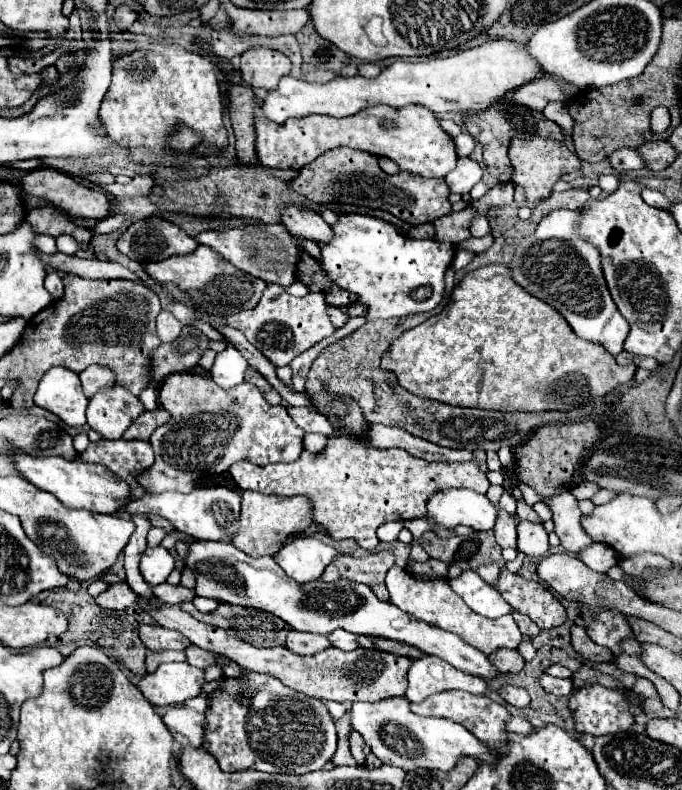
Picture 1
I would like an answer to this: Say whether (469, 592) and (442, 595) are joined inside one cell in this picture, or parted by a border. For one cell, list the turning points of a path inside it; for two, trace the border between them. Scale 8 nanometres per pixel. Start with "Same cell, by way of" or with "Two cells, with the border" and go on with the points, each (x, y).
Two cells, with the border (447, 579), (450, 588), (476, 614), (491, 619), (511, 614)

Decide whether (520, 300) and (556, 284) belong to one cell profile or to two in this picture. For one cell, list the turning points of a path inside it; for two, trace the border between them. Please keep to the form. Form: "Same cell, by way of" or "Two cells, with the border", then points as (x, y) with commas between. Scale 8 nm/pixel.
Two cells, with the border (508, 265), (511, 279), (518, 286), (521, 286), (532, 296), (555, 308), (582, 340), (602, 344), (605, 348)

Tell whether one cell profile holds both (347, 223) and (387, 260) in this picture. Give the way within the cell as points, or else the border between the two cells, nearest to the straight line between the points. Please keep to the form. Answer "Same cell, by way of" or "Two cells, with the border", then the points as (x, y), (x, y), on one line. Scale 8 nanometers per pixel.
Same cell, by way of (366, 243)

